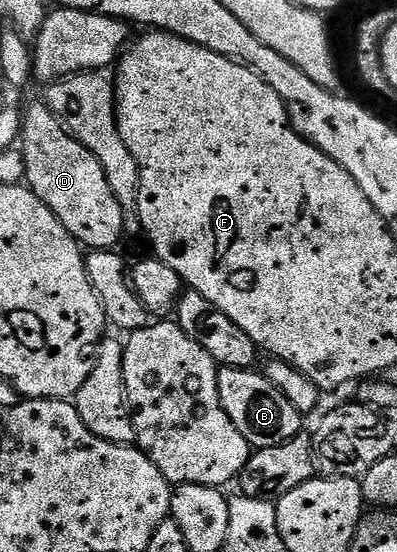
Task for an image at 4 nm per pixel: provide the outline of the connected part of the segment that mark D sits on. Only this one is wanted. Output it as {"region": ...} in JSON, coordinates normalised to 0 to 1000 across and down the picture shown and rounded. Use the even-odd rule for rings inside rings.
{"region":[[[108,183],[58,197],[53,264],[68,339],[161,406],[199,444],[222,453],[295,447],[315,422],[315,395],[252,293],[176,245]]]}

